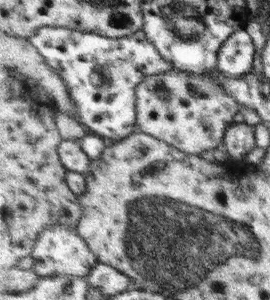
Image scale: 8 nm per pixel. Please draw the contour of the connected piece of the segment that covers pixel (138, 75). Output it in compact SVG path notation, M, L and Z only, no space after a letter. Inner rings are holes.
M41 27L27 40L66 83L81 123L94 133L116 141L138 131L137 88L145 82L144 77L174 70L147 39L145 31L112 39L67 27Z

